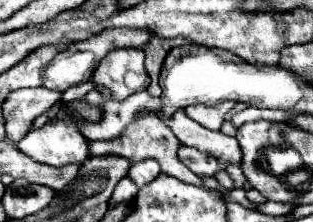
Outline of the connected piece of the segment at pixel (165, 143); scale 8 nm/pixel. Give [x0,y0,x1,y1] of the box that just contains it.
[89,111,203,187]

